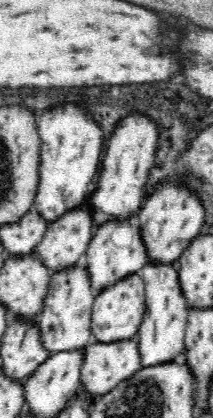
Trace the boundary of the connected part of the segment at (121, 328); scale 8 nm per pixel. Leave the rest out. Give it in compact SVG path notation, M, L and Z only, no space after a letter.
M141 274L117 282L104 293L94 296L92 309L92 333L99 343L111 346L112 343L133 341L139 333L146 312L146 285Z

